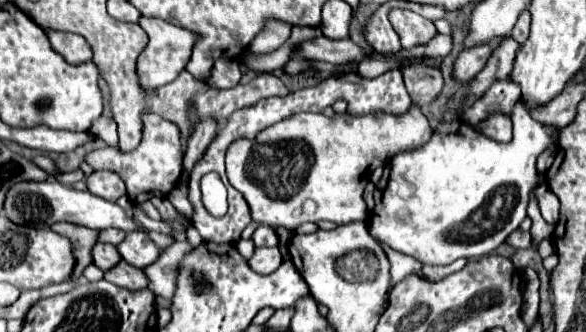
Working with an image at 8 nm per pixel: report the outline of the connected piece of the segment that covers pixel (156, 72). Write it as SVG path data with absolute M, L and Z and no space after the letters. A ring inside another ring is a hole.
M141 18L139 20L139 26L149 36L149 44L145 46L145 50L141 52L139 62L137 62L139 84L145 90L155 90L159 86L165 86L165 84L173 82L175 76L179 76L179 72L189 62L191 52L193 52L193 46L195 46L195 40L199 36L195 36L193 32L187 32L187 28L179 28L179 26L173 26L169 22L155 20L155 18Z

